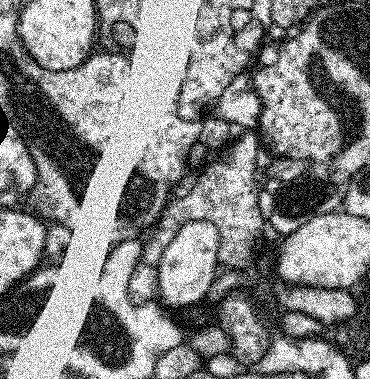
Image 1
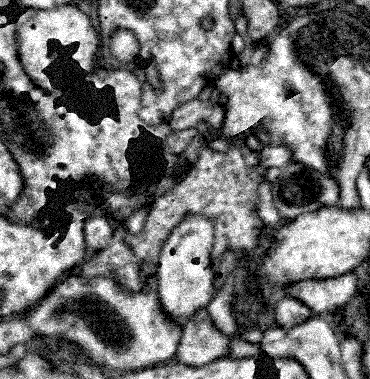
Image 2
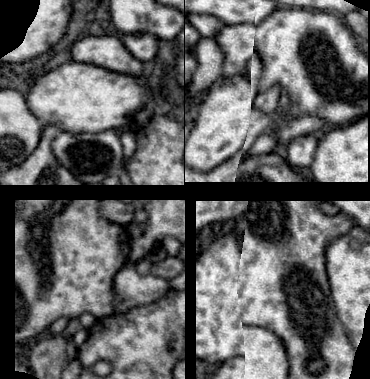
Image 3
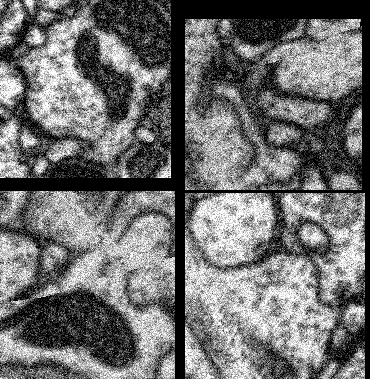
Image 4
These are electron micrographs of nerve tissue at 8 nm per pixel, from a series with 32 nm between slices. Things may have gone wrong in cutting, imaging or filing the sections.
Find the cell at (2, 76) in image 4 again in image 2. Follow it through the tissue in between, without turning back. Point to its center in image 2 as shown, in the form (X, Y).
(187, 116)

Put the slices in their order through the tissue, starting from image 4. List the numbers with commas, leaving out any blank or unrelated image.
4, 1, 3, 2

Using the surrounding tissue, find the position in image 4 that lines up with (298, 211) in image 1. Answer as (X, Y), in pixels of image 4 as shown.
(260, 36)

